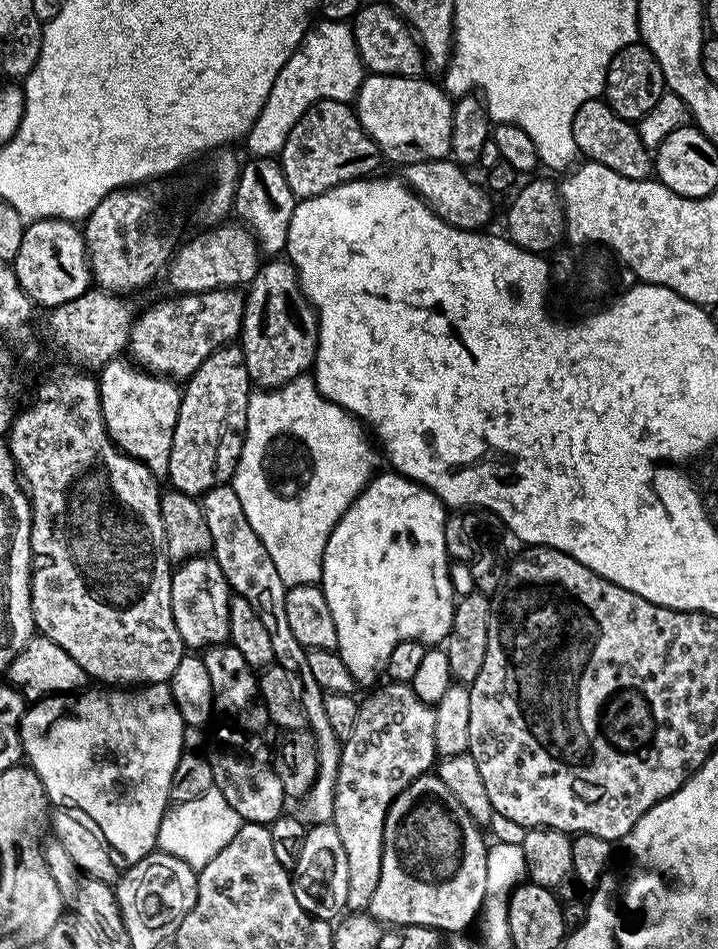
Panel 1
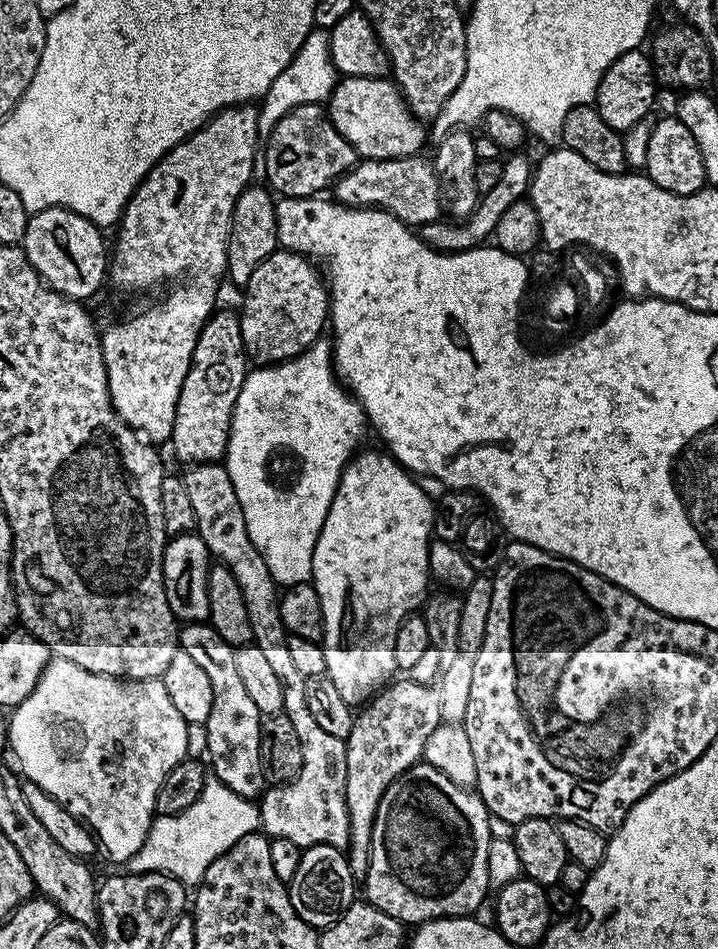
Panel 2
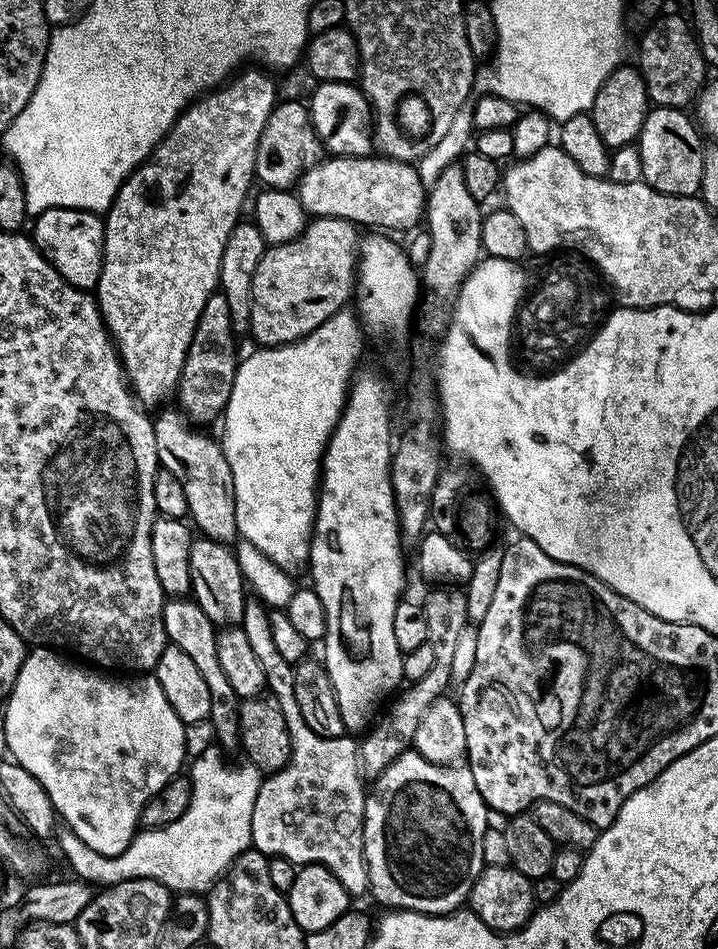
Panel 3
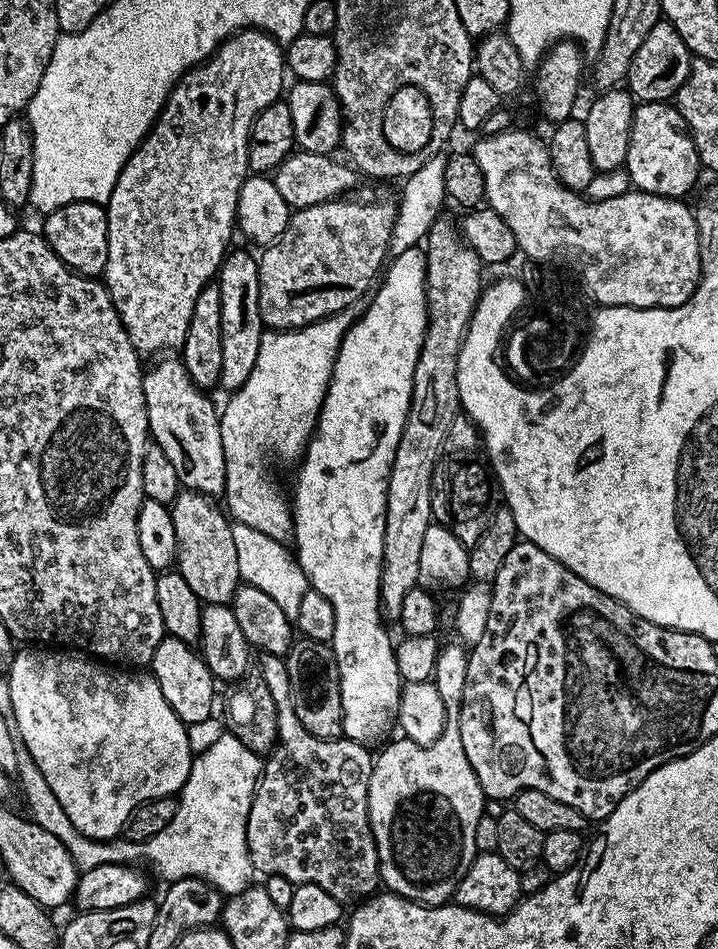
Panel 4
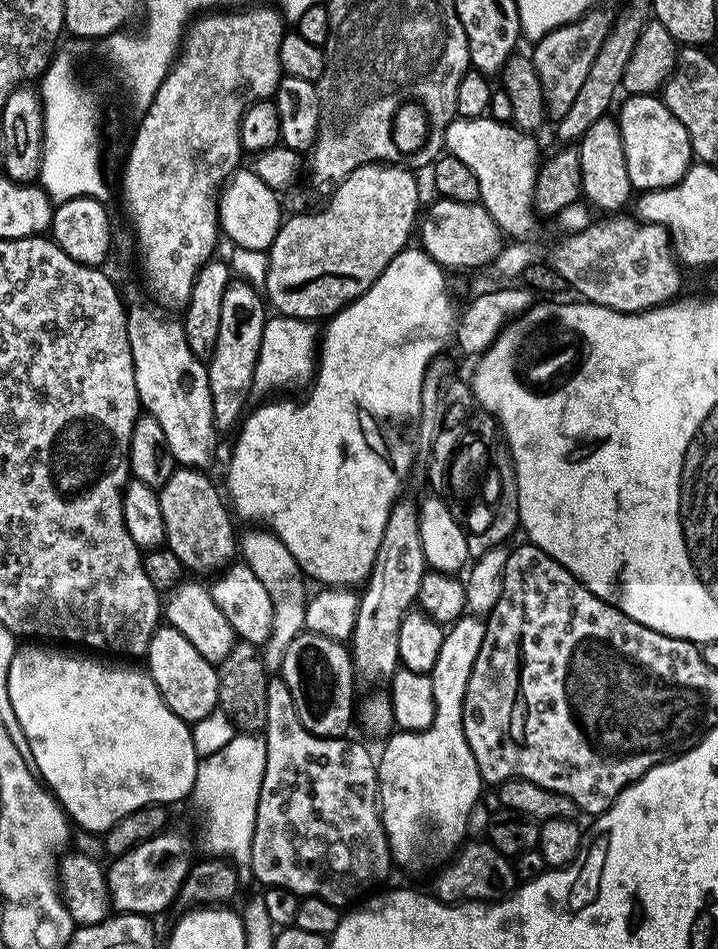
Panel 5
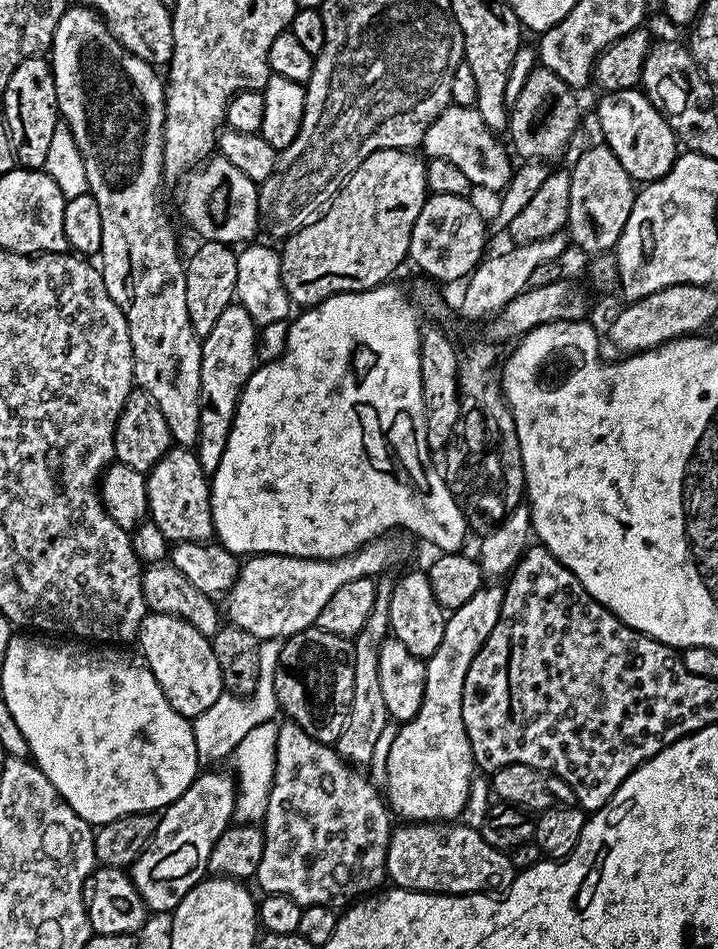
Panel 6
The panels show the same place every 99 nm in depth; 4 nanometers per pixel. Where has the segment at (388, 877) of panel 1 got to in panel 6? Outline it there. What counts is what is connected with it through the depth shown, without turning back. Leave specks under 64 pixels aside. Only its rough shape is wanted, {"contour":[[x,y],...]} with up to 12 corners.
{"contour":[[504,588],[450,613],[382,788],[401,821],[452,822],[472,789],[462,686]]}

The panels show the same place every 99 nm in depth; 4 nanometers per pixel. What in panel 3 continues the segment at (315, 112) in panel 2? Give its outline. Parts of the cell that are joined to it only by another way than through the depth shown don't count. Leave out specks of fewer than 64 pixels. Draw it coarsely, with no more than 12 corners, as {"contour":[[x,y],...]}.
{"contour":[[281,99],[258,138],[255,179],[291,189],[326,149],[300,100]]}

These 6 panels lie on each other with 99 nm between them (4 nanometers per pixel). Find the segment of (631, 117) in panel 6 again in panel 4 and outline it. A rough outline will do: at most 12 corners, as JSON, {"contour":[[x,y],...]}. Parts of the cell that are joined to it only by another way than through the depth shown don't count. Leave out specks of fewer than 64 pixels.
{"contour":[[635,105],[632,188],[687,197],[702,173],[682,114]]}

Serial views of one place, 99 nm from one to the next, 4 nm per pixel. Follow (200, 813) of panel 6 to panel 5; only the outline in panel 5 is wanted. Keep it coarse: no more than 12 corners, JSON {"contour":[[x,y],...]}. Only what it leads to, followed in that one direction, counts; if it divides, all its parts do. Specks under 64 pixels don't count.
{"contour":[[180,832],[126,850],[106,868],[117,913],[156,918],[192,868]]}

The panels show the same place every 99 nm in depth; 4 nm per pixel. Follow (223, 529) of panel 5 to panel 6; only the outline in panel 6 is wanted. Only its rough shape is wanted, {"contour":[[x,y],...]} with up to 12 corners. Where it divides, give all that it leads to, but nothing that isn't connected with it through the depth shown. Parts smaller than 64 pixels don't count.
{"contour":[[195,451],[149,472],[148,516],[172,544],[209,543],[212,489]]}

